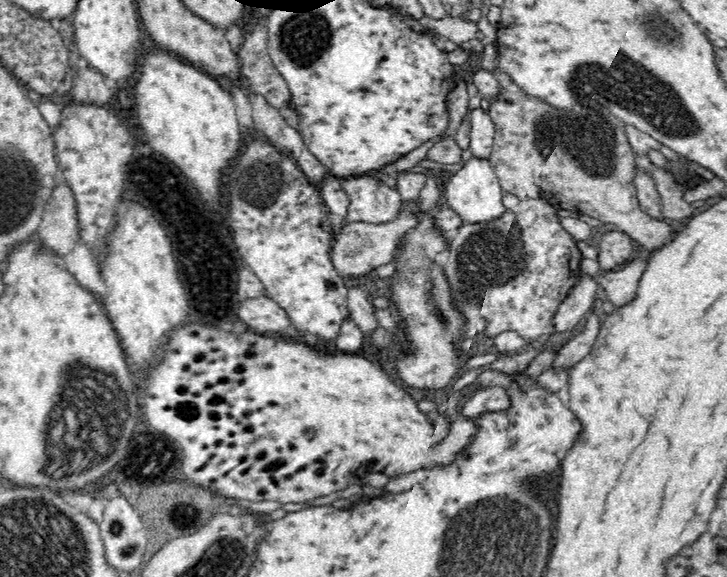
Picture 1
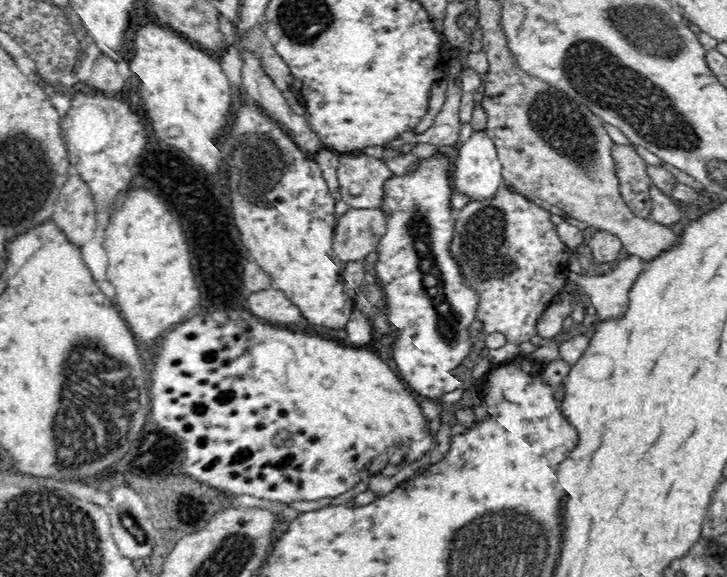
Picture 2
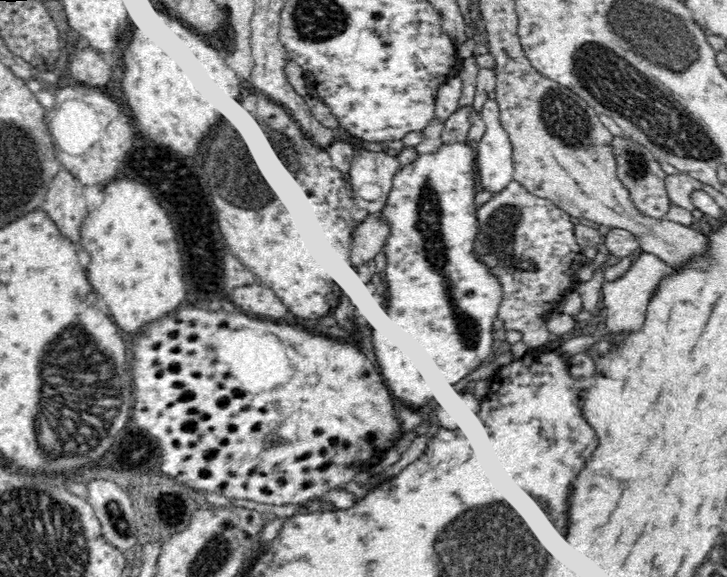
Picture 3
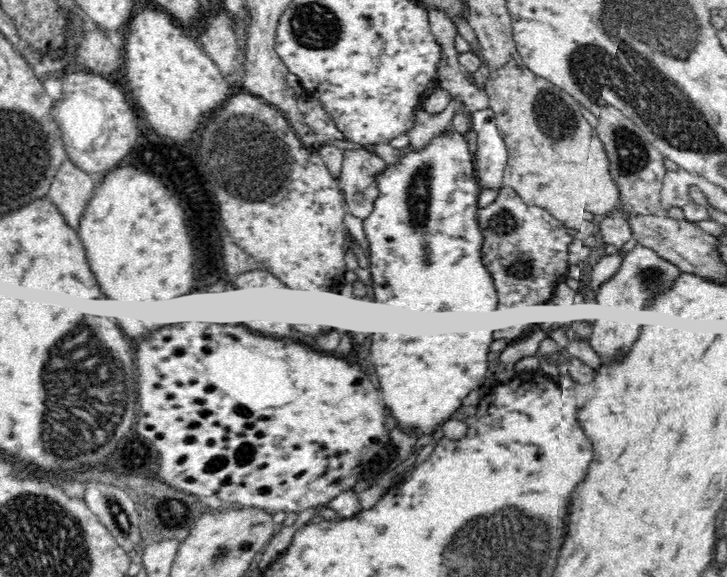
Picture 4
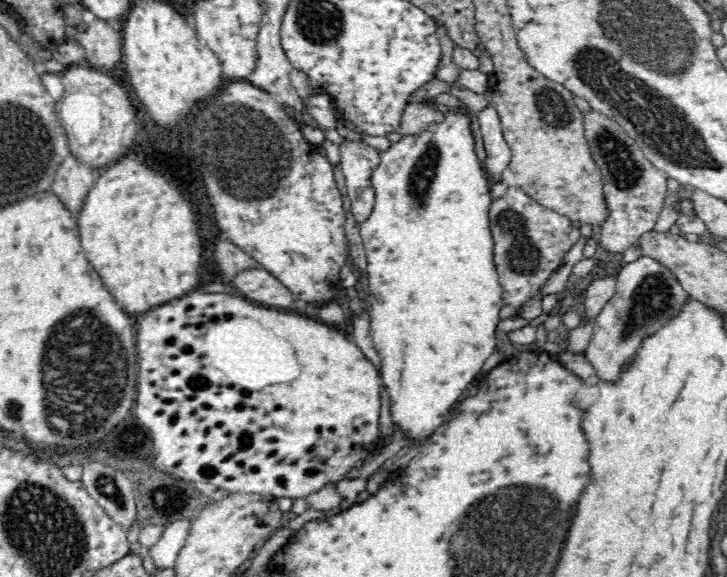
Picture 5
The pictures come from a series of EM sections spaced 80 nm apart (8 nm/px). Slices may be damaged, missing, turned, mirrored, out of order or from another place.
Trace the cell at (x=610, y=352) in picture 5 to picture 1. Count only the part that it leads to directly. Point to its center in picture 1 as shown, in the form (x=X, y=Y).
(x=620, y=287)

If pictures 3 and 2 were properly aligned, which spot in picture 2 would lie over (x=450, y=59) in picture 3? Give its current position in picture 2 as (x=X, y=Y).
(x=436, y=58)

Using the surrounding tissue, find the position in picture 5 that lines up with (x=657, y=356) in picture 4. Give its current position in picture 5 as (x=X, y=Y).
(x=655, y=359)

